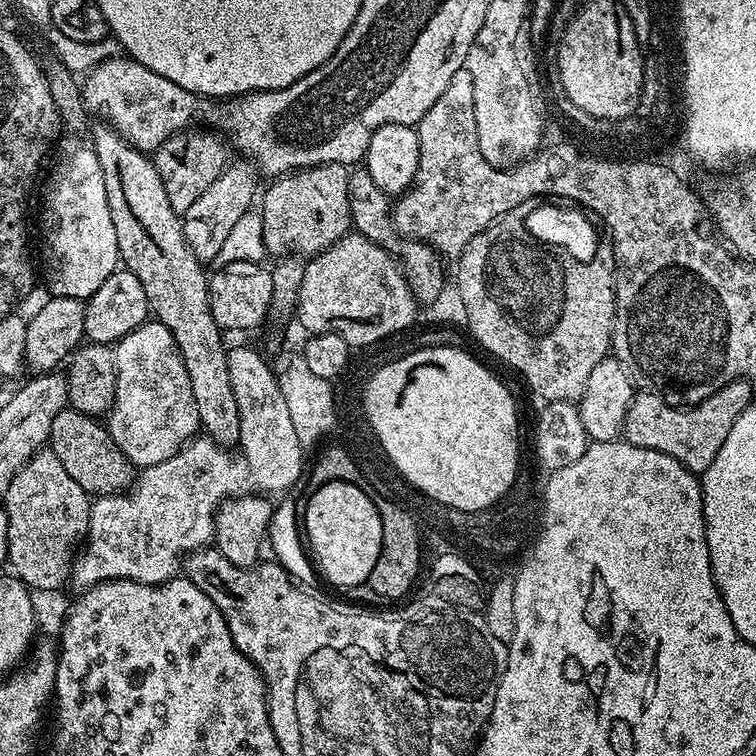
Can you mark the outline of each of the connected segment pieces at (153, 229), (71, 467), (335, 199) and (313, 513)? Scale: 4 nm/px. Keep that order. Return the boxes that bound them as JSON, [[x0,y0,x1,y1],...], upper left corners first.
[[90,123,242,449],[47,406,134,497],[258,164,352,258],[302,481,382,588]]

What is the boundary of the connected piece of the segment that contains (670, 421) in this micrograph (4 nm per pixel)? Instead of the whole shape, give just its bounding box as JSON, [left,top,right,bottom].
[623,378,753,474]

